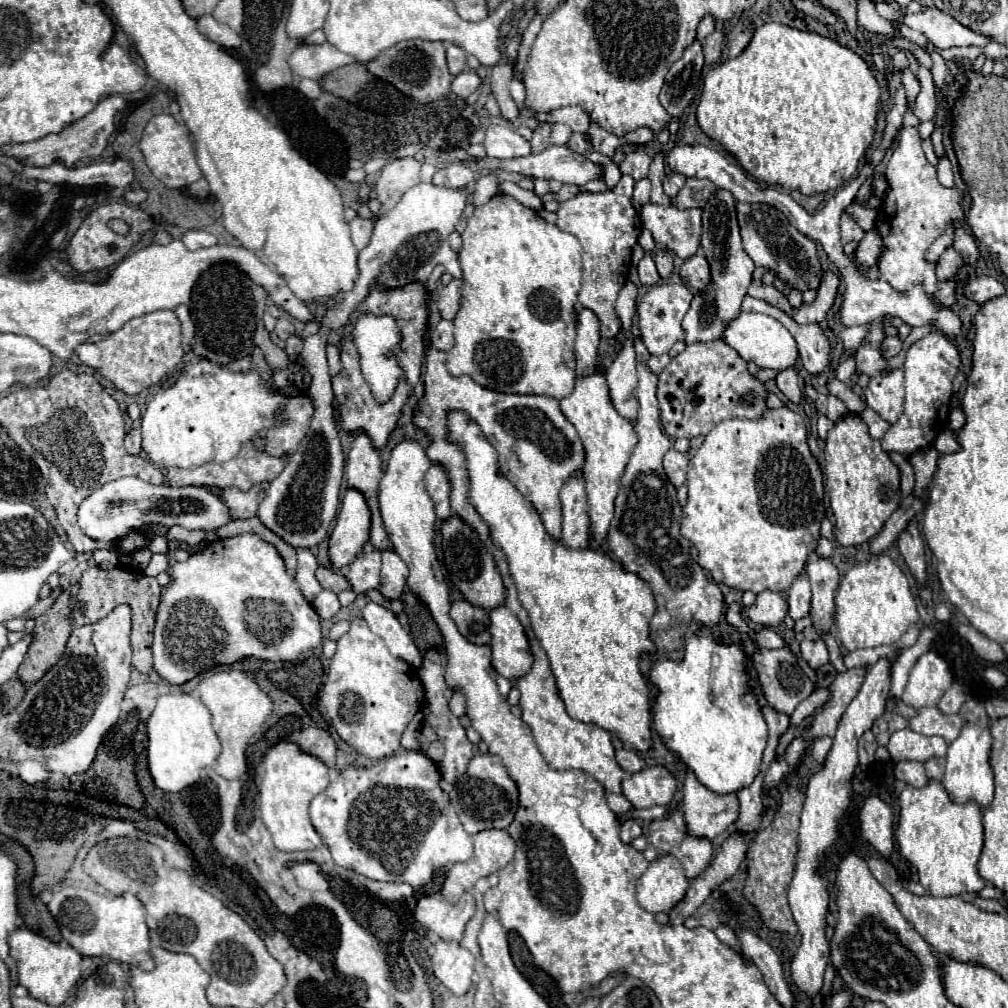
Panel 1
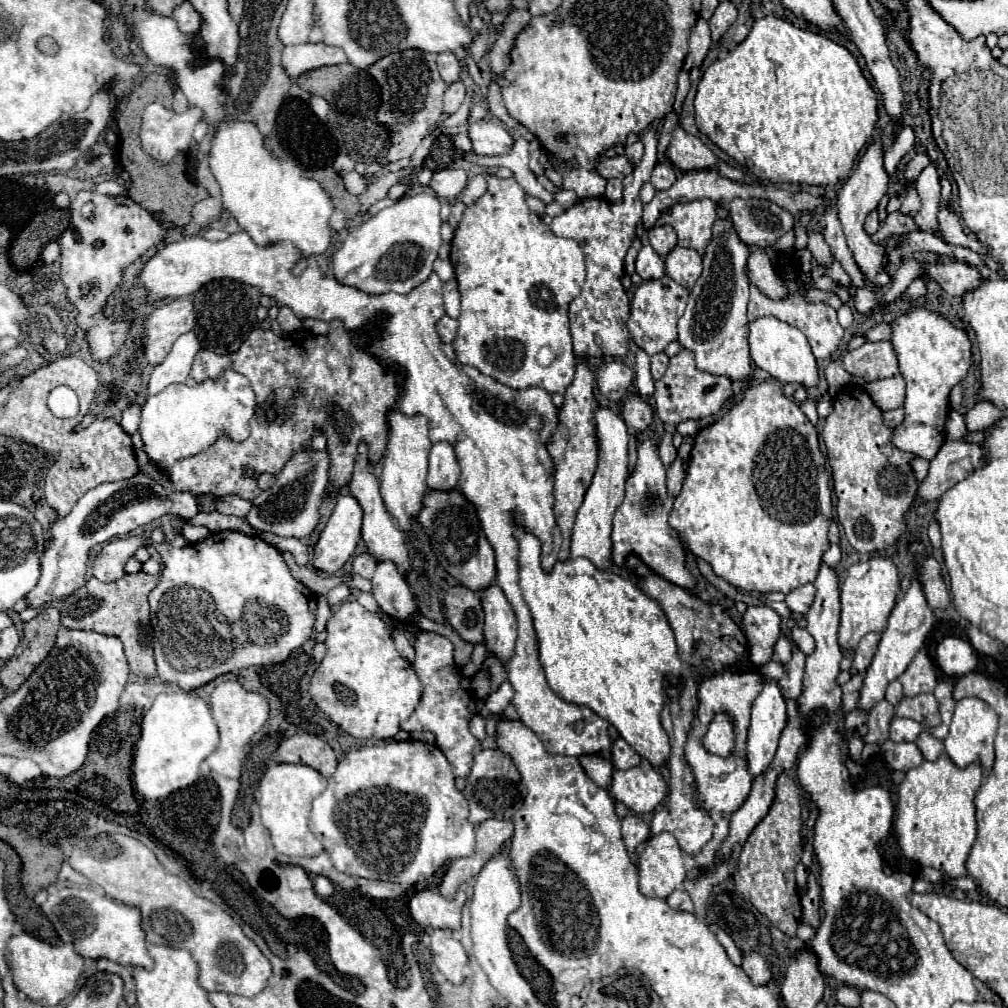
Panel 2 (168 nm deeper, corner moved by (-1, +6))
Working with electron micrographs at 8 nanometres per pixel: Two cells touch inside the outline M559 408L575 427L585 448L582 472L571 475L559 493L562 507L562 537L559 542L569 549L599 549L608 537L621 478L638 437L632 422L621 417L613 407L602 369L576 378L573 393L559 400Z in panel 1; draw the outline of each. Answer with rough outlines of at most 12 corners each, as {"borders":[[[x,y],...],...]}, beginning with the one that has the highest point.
{"borders":[[[602,369],[559,408],[585,448],[589,549],[608,537],[634,425]],[[582,472],[559,493],[560,544],[589,546],[591,526]]]}

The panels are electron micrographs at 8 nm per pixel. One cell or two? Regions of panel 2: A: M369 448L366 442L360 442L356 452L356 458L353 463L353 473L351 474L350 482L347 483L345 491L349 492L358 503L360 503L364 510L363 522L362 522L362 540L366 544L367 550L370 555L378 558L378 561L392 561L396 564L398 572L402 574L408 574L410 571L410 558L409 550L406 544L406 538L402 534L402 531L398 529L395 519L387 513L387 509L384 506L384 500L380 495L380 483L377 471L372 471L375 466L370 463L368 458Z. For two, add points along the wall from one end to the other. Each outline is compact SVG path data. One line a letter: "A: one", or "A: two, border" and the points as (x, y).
A: one

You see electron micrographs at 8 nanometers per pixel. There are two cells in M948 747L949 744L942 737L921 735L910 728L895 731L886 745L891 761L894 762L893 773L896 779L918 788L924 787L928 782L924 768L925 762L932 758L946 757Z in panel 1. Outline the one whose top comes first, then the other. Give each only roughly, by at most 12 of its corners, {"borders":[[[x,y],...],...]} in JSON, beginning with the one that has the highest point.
{"borders":[[[910,728],[895,731],[886,745],[892,762],[922,764],[946,757],[942,737]],[[894,762],[896,779],[912,787],[924,787],[928,777],[924,764]]]}

